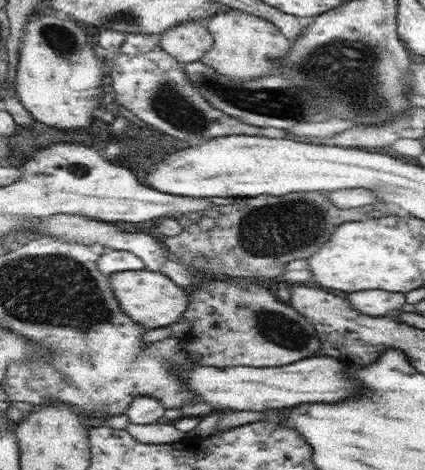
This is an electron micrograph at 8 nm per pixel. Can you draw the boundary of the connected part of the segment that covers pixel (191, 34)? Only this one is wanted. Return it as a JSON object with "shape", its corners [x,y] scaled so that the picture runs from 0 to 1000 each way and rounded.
{"shape":[[[487,43],[428,49],[376,77],[376,96],[424,136],[475,130],[501,98]]]}

